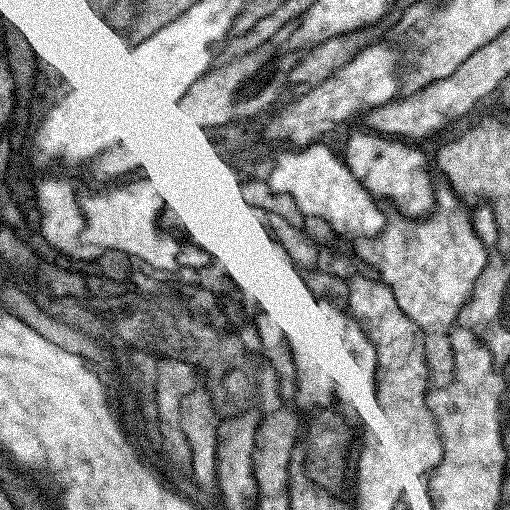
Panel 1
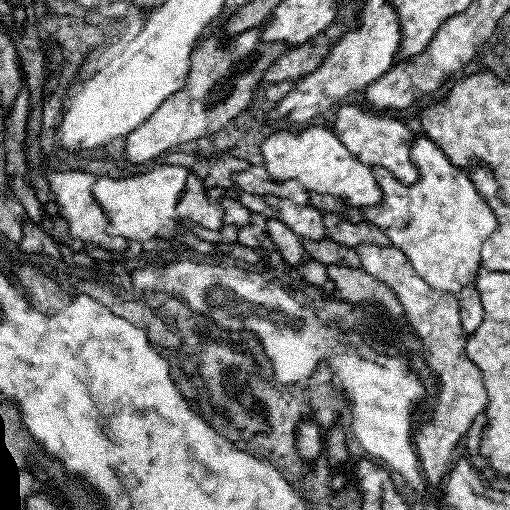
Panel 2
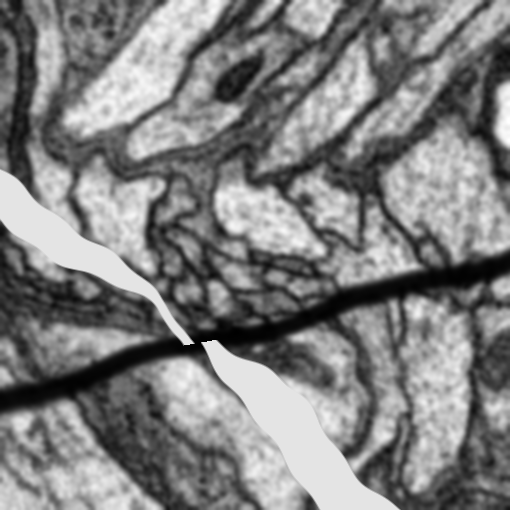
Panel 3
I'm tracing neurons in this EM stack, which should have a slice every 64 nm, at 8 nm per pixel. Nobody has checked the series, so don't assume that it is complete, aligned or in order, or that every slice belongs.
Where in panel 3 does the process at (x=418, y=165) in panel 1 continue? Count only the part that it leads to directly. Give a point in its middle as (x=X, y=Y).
(x=331, y=204)

